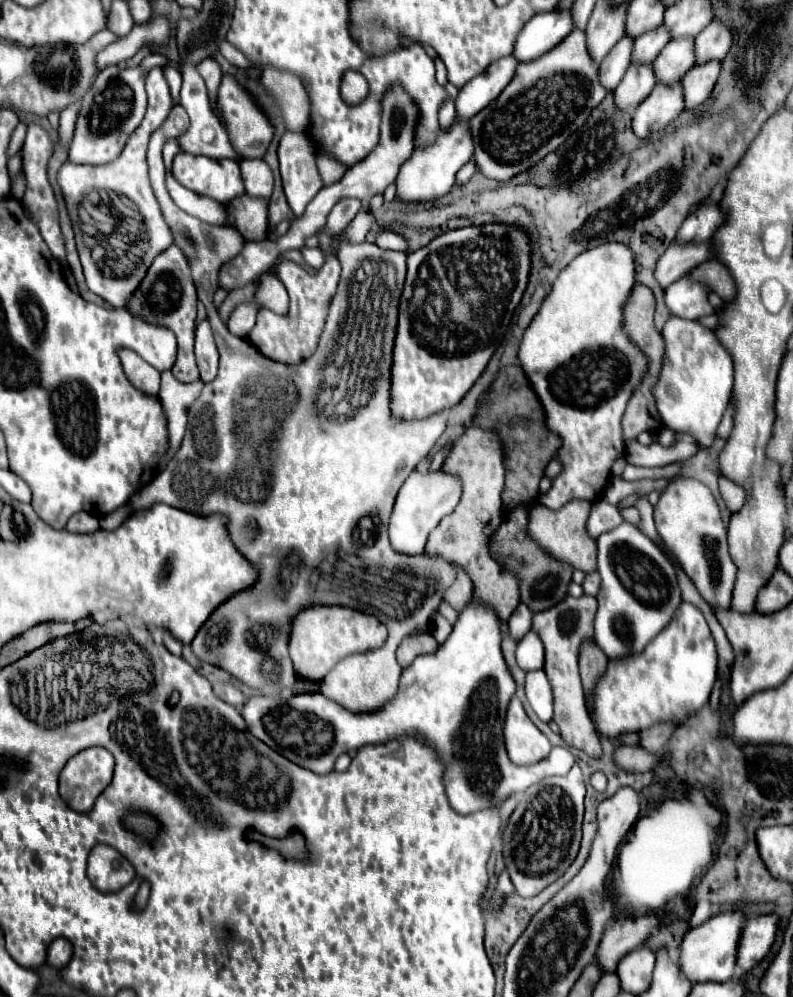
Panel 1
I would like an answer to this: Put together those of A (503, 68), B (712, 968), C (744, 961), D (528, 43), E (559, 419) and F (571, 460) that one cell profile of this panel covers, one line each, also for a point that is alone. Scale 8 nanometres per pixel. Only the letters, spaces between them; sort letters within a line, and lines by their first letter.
A
B
C
D
E F

